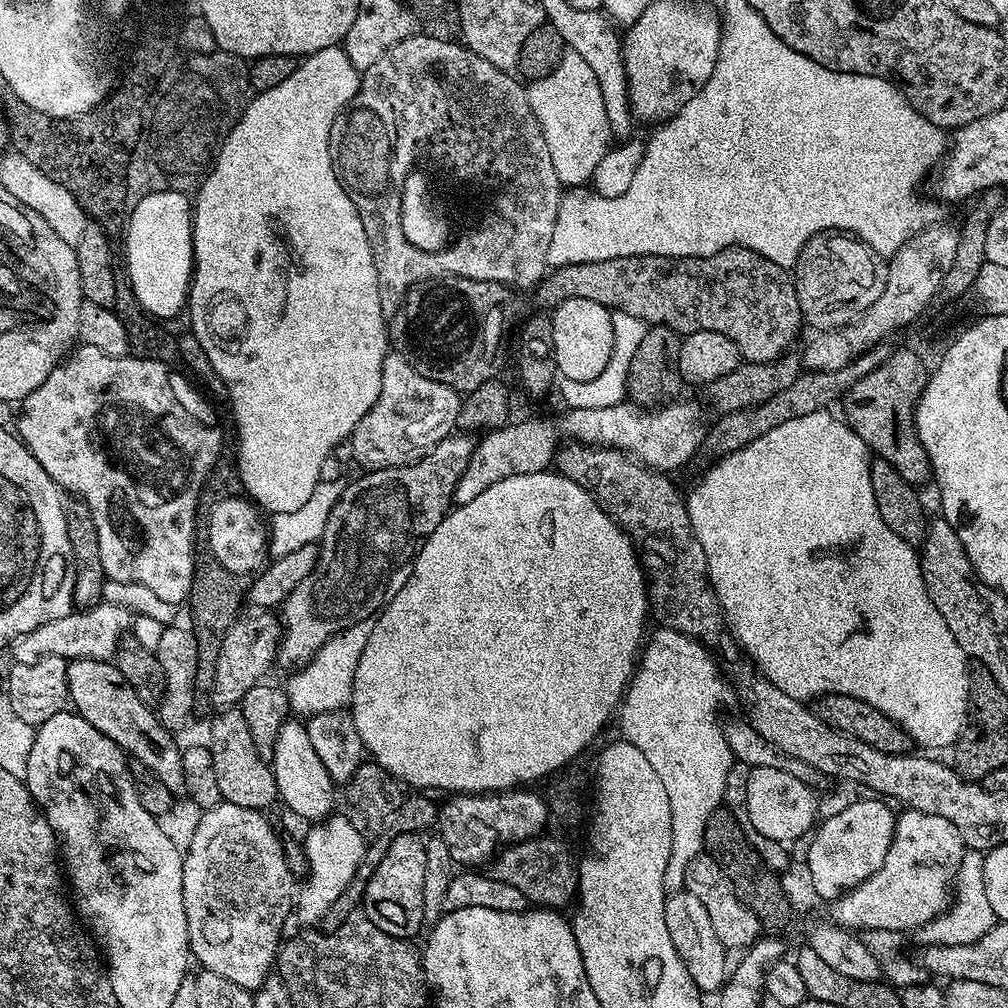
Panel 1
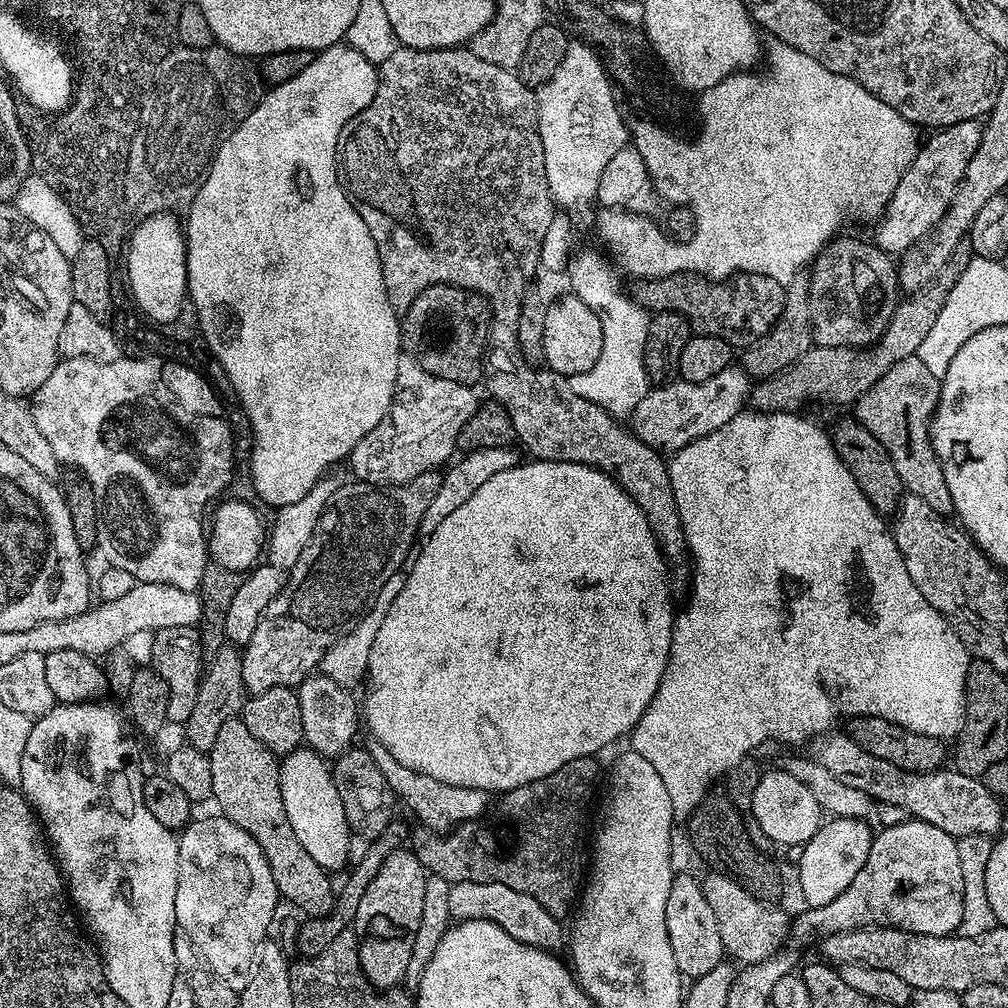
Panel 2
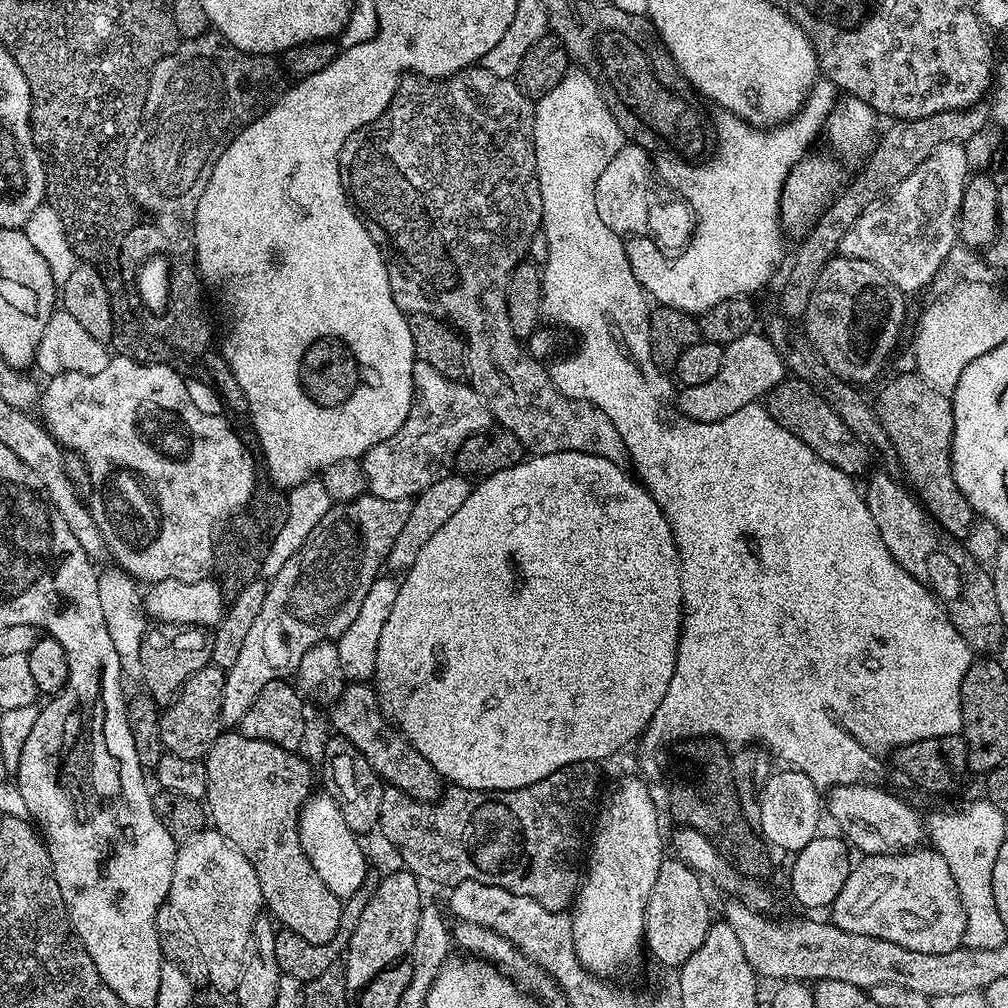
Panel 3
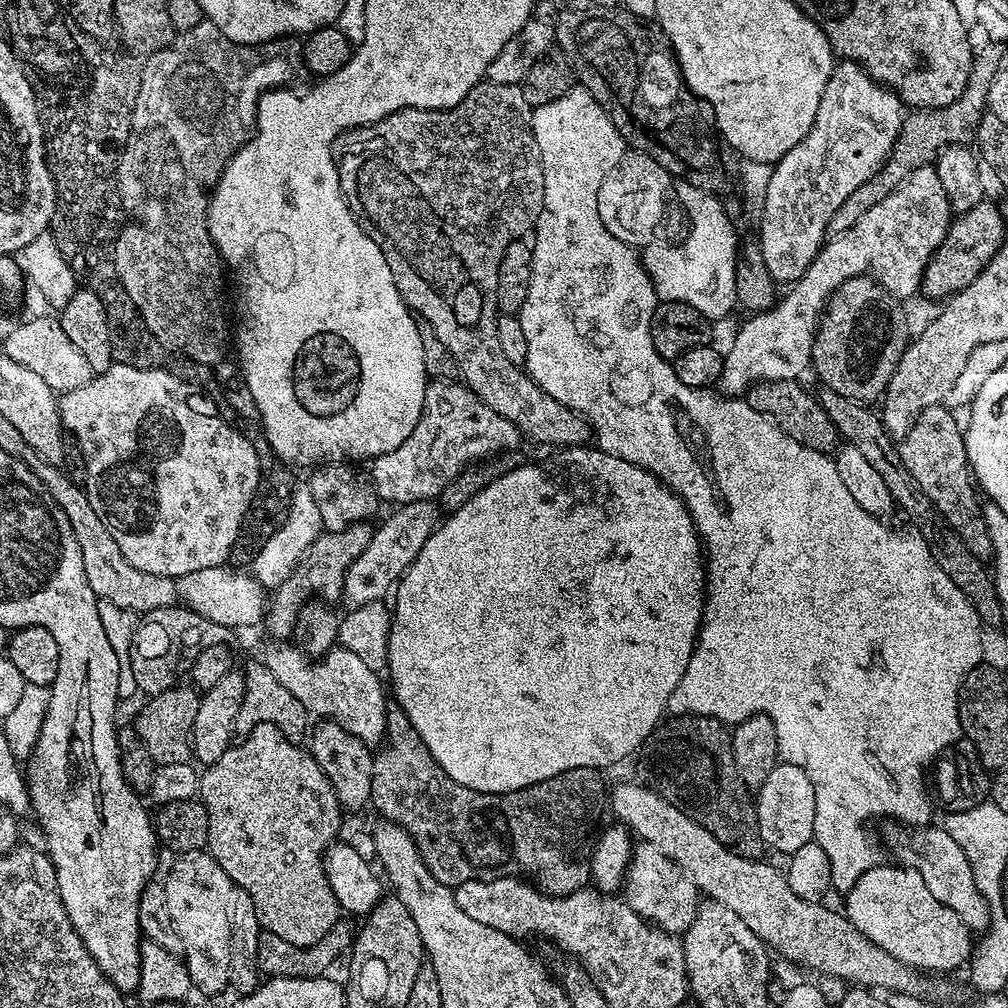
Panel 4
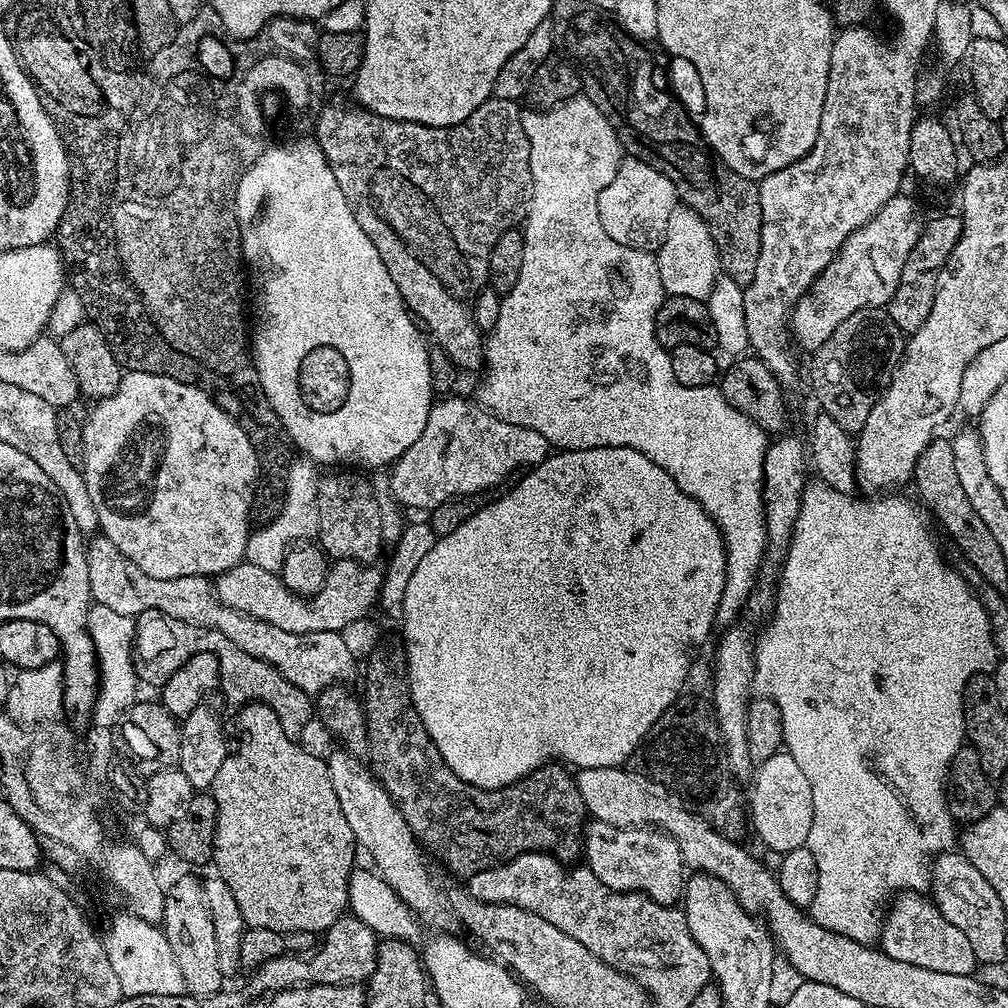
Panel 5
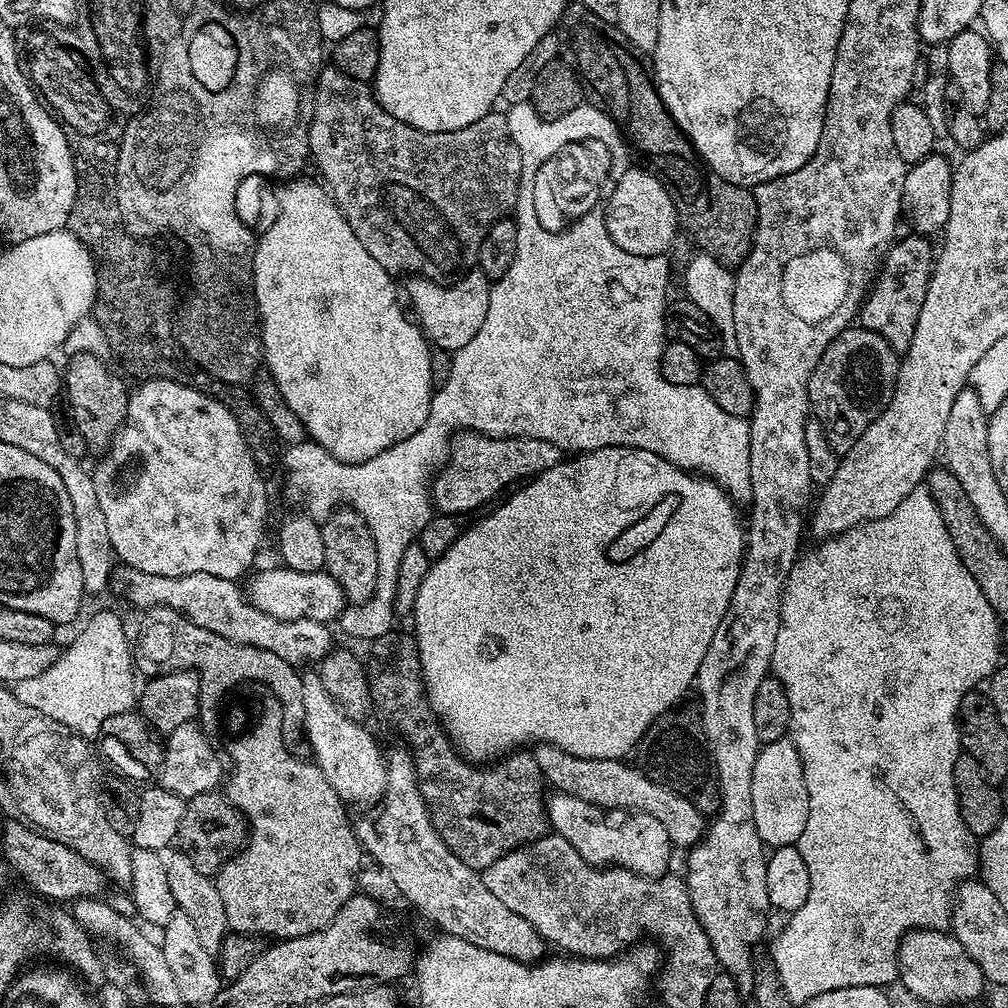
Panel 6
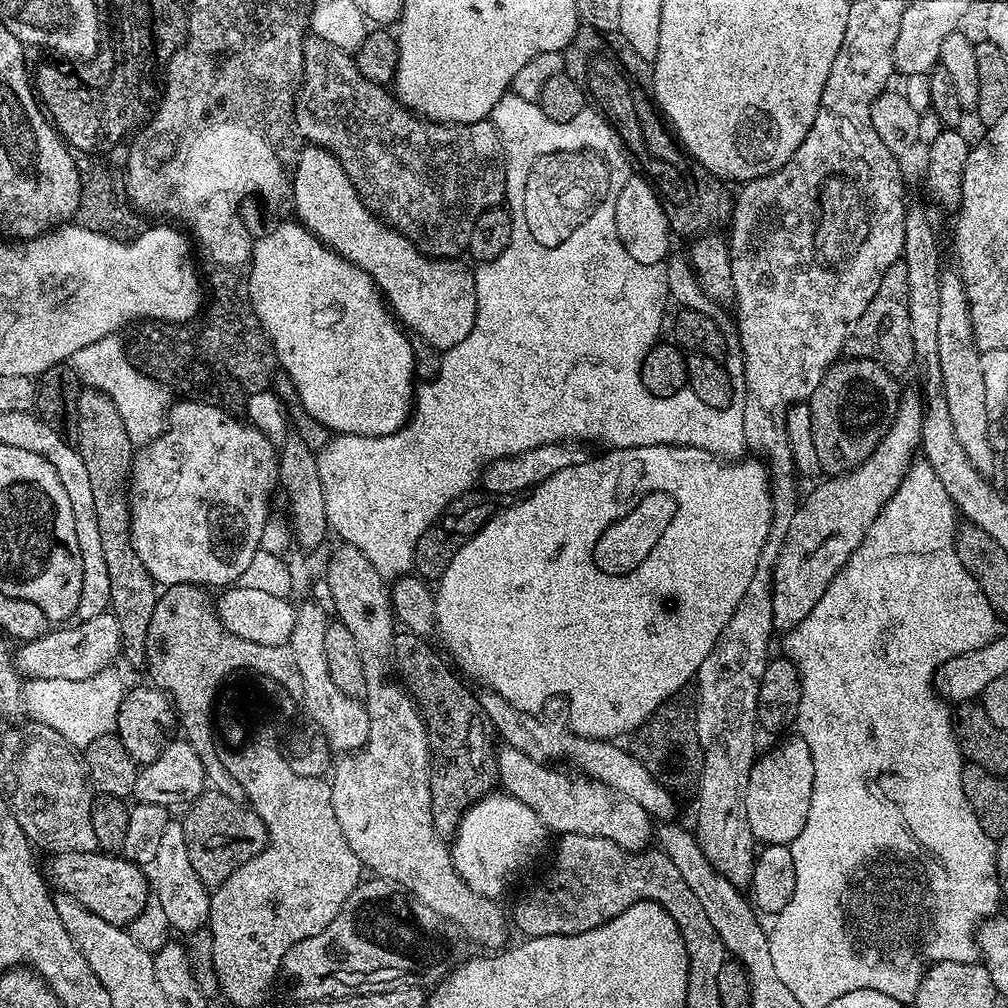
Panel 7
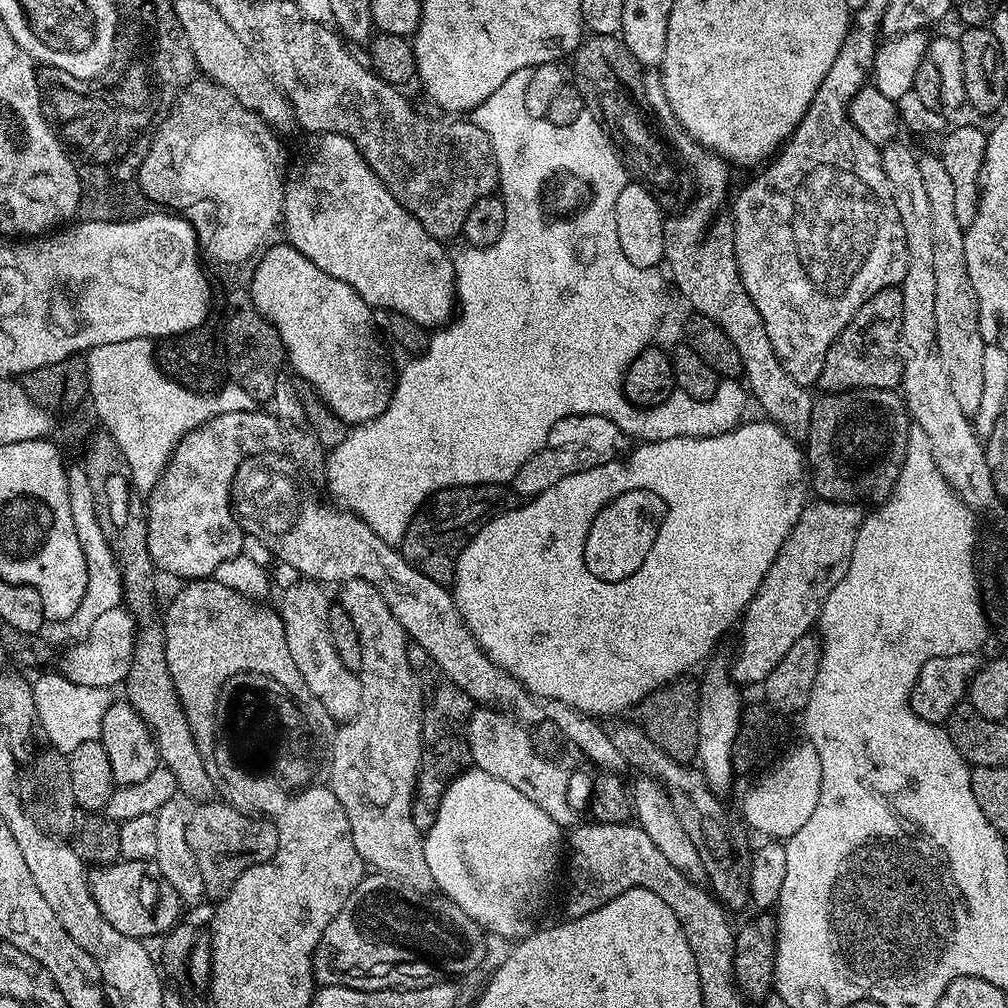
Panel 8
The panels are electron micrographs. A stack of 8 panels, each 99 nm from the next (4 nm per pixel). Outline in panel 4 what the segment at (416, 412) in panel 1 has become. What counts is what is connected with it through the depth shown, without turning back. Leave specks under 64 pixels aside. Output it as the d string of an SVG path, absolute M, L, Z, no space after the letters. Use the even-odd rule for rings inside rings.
M436 378L429 383L425 390L424 409L418 418L418 426L414 426L410 438L406 438L406 442L402 442L402 446L398 446L398 450L390 450L371 461L372 485L376 487L377 497L381 501L389 500L392 506L419 500L432 500L439 497L444 487L465 468L477 462L483 462L501 452L519 449L520 443L522 443L522 437L514 426L514 422L510 422L506 418L502 418L502 414L490 410L490 406L486 406L486 402L479 400L472 393L471 388L460 382Z

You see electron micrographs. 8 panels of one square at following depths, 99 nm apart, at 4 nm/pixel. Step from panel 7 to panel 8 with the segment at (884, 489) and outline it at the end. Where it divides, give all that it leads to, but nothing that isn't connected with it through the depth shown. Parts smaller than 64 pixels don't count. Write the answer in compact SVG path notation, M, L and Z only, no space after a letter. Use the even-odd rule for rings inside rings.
M817 499L815 503L805 507L739 621L740 653L732 672L730 668L731 679L737 685L763 685L770 670L786 658L786 650L813 631L830 590L842 582L842 574L850 566L865 509L860 509L863 507L859 503L841 504L839 500Z

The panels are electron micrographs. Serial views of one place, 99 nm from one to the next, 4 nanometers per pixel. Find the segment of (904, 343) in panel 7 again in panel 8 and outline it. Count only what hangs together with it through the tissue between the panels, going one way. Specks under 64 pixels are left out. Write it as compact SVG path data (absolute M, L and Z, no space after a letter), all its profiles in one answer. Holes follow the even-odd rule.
M899 287L884 288L878 294L874 294L874 298L870 298L863 304L853 315L850 323L844 327L842 334L832 344L830 350L826 350L822 361L822 372L818 381L818 388L821 393L844 392L847 388L891 388L893 390L900 388L900 379L902 378L902 358L900 357L900 335L902 334L902 294Z

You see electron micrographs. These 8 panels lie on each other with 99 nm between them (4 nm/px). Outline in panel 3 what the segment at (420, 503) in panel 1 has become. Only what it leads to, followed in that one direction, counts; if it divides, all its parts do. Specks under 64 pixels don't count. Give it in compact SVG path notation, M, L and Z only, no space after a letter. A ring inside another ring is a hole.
M365 494L347 502L333 503L325 511L318 526L310 530L286 566L282 566L282 570L278 570L267 581L262 610L258 610L258 618L254 618L254 623L246 633L246 642L242 642L242 650L238 650L238 662L234 662L234 666L227 668L224 674L220 699L221 725L236 726L244 715L247 717L262 686L272 680L291 677L298 662L302 662L302 654L306 654L310 646L321 644L323 640L339 641L343 632L354 627L360 611L365 611L374 582L385 567L390 546L394 546L394 538L402 534L402 526L406 526L406 518L410 518L411 509L412 500L387 500Z

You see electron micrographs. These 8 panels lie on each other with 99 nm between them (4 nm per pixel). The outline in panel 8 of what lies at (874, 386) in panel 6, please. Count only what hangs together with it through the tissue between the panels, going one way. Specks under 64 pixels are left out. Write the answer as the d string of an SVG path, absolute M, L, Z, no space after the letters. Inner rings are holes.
M847 388L844 392L821 395L812 409L806 441L806 464L810 469L811 491L821 500L839 500L841 504L869 500L872 506L876 506L887 501L892 495L892 487L898 482L898 474L906 458L910 439L908 424L910 417L904 405L904 397L891 388Z

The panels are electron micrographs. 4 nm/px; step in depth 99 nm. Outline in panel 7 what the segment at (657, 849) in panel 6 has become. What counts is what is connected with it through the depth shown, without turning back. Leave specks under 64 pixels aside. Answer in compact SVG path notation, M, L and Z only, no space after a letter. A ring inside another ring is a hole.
M507 746L501 747L496 754L496 774L499 787L507 795L518 798L518 802L530 806L530 810L534 810L534 814L538 814L538 818L544 823L544 827L549 833L573 832L594 838L606 838L610 842L628 849L629 852L639 852L649 847L654 836L654 820L646 810L642 810L642 806L638 806L638 802L618 794L604 784L592 783L584 778L571 780L566 773L559 772L556 768L559 767L549 766L547 763L522 754L522 750L514 750Z

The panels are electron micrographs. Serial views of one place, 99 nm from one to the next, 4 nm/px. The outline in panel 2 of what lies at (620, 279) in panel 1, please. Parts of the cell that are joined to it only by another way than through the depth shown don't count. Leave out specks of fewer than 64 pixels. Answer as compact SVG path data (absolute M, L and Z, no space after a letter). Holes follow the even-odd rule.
M675 272L672 276L644 278L639 281L639 284L640 289L634 292L634 299L637 304L648 309L649 313L676 312L688 321L693 333L722 338L736 350L750 348L768 335L784 309L784 285L758 273L738 272L725 280L709 282L703 276Z

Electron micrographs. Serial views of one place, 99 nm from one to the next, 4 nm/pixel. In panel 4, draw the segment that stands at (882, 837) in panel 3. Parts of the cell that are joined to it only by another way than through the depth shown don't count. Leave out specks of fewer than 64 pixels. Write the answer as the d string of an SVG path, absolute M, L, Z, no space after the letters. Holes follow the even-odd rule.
M899 822L889 825L884 832L883 847L892 851L891 859L897 865L922 874L922 882L926 882L934 898L938 898L944 906L950 906L950 910L954 910L954 914L958 914L958 918L962 918L973 933L983 933L988 927L989 910L982 894L978 894L978 886L974 886L974 874L970 870L970 862L966 862L966 854L962 854L962 846L958 846L958 842L954 842L954 838L950 838L942 826L911 828Z

